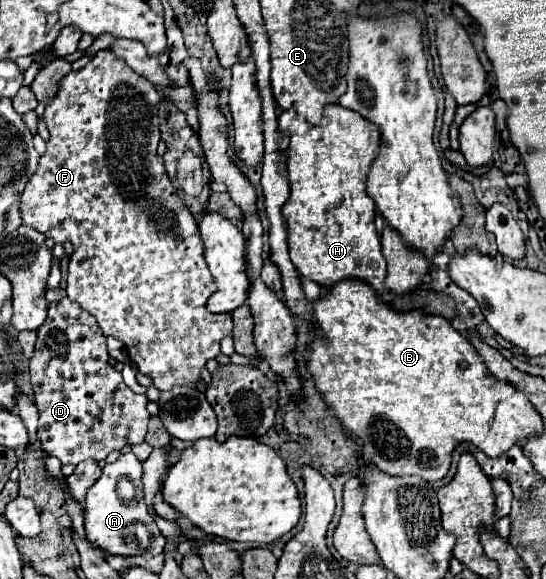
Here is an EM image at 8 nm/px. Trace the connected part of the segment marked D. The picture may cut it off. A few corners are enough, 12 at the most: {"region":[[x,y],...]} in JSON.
{"region":[[48,306],[30,358],[38,438],[62,464],[144,442],[148,398],[96,318]]}

